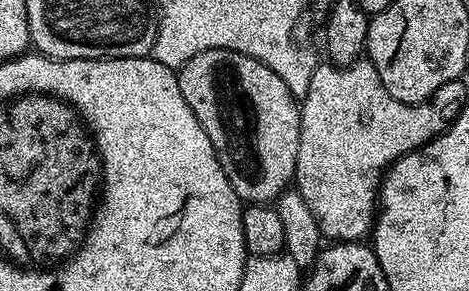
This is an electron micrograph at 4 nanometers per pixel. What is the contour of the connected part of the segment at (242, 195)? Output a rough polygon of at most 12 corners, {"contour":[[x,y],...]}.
{"contour":[[228,49],[192,57],[180,93],[243,204],[294,181],[299,100]]}

